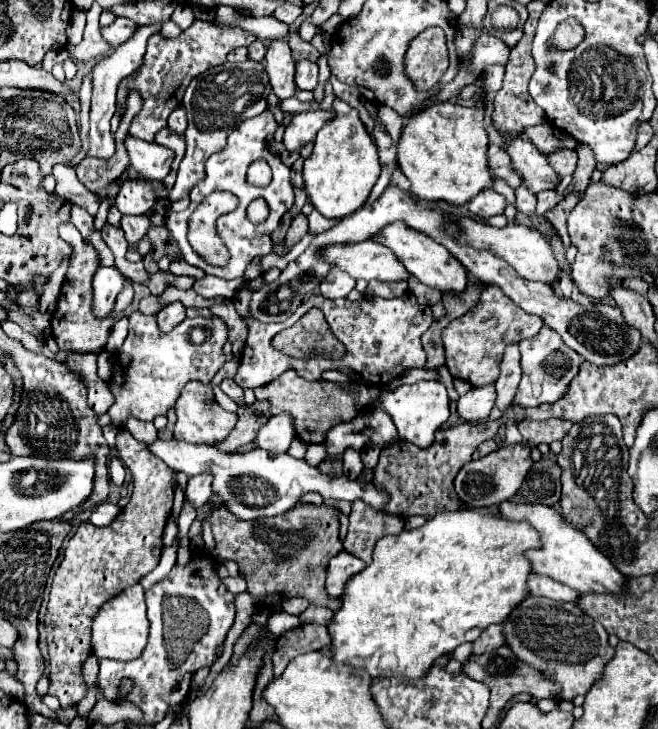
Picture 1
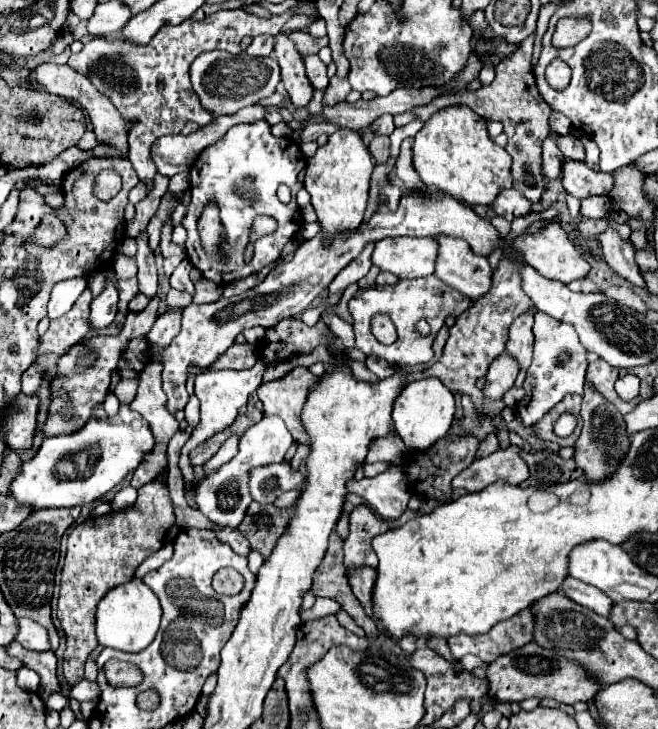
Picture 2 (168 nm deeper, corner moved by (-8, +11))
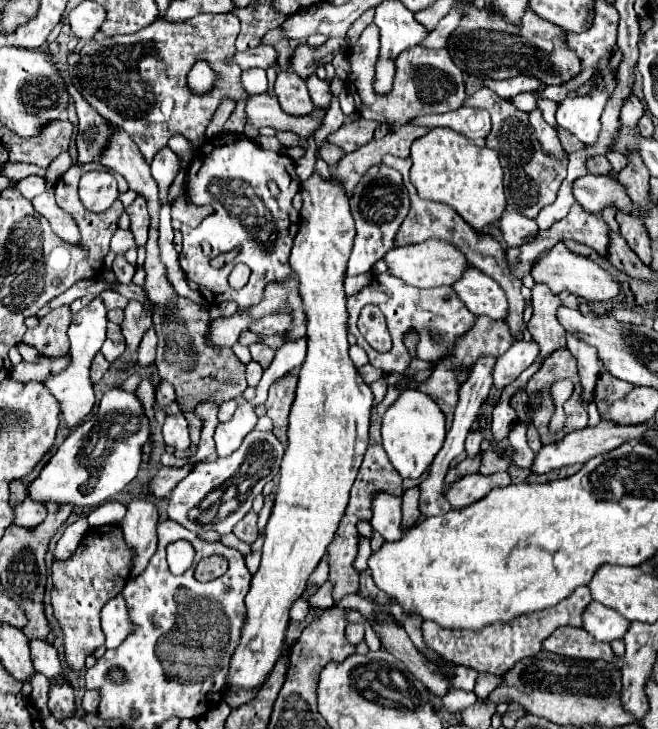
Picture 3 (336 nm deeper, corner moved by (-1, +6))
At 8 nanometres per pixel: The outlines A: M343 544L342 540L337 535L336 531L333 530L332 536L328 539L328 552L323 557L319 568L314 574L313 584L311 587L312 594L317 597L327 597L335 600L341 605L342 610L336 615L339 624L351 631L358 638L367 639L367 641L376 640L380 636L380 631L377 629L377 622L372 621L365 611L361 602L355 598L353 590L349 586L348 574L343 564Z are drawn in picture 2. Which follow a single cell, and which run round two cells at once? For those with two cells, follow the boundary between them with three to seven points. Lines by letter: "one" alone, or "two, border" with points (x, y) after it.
A: two, border (342, 610), (364, 631), (366, 638)

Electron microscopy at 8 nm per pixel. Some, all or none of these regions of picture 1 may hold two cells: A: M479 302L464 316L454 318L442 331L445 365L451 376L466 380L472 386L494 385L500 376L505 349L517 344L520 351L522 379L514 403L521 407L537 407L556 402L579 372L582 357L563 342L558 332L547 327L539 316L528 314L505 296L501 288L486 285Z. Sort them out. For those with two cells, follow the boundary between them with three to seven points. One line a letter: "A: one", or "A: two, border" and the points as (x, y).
A: two, border (545, 325), (534, 335), (523, 339), (518, 345)

